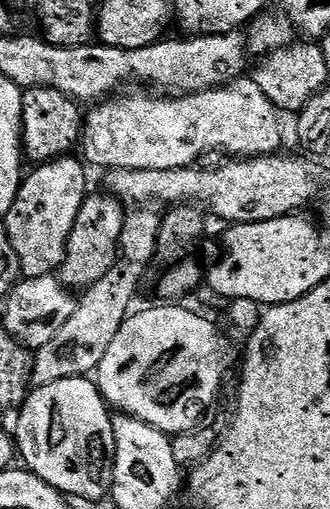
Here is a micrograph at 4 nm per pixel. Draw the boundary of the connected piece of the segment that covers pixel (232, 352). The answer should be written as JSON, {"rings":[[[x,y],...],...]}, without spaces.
{"rings":[[[184,304],[160,305],[164,306],[129,313],[114,344],[102,356],[94,381],[113,411],[175,436],[201,425],[200,417],[215,404],[224,377],[236,358],[238,362],[238,350],[210,319],[187,310]]]}

